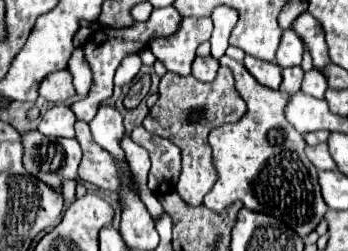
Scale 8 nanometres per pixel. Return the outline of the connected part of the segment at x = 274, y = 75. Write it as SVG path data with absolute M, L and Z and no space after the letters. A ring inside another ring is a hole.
M245 56L243 60L245 68L249 70L249 74L263 86L271 88L271 90L279 90L279 84L281 84L281 68L273 62L261 62L259 58L251 58L251 56Z

